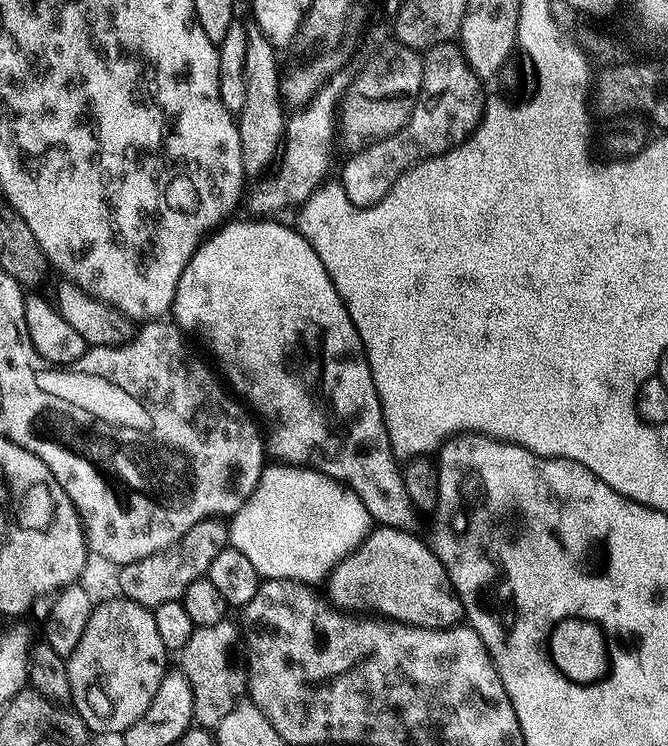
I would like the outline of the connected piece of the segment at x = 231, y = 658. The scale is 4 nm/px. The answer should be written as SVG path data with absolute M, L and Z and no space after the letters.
M225 618L214 626L202 626L195 629L179 653L179 667L190 682L194 694L193 721L199 727L214 730L234 710L234 706L245 699L248 691L248 670L242 655L242 632L239 627Z

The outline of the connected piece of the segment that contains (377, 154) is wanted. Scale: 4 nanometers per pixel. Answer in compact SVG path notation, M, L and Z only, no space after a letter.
M455 43L439 44L427 49L424 56L422 90L410 114L408 124L384 140L365 144L344 164L338 183L346 190L346 198L359 208L369 208L386 198L407 168L419 164L422 158L448 152L463 142L480 125L485 97L480 96L482 81L469 68Z

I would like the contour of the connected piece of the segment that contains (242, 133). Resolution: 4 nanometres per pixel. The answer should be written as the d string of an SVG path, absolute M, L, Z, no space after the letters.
M255 22L249 23L247 30L244 67L246 106L242 106L236 125L238 138L242 142L242 166L245 177L256 178L273 167L274 161L282 151L286 127L286 111L284 112L286 104L282 99L282 71L280 72L280 64L276 61L277 49L273 48L266 34L262 34L262 30Z

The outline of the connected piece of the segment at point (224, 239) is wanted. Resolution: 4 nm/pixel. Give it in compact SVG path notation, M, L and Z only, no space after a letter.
M245 220L246 222L225 223L218 231L215 231L208 239L205 239L192 256L187 268L179 278L178 290L175 291L174 302L170 312L179 325L181 331L189 335L196 334L200 339L208 343L213 350L215 358L220 364L219 371L223 374L229 387L242 397L249 407L259 416L266 429L267 453L281 463L290 463L297 466L312 468L334 480L339 481L352 492L358 494L360 501L366 506L373 521L381 527L398 528L404 531L413 529L418 519L415 508L406 493L403 473L392 452L389 442L389 434L385 428L384 411L381 409L380 395L374 386L373 374L365 358L365 350L358 336L357 328L350 321L349 311L346 310L341 296L334 290L334 284L322 265L322 260L315 254L314 248L295 227L280 224L278 220Z

